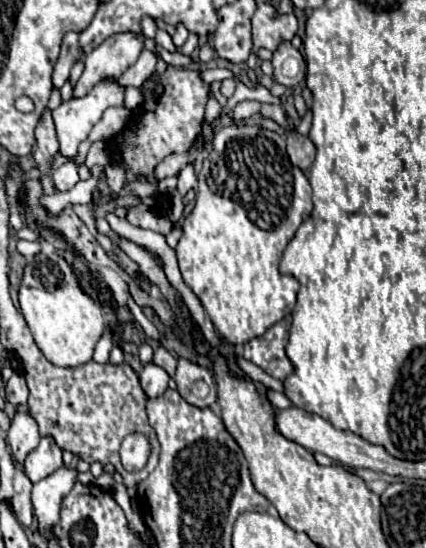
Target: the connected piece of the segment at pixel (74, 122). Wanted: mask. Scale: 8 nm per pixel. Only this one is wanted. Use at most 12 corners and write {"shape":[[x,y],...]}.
{"shape":[[105,78],[85,98],[55,108],[59,152],[79,142],[111,106],[125,106],[125,86]]}

